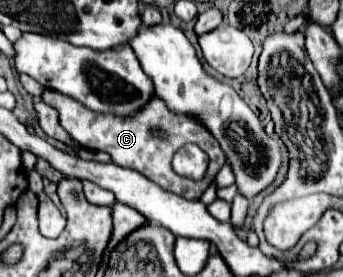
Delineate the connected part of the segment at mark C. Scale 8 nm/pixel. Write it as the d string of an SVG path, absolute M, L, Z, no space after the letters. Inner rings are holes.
M51 89L43 91L43 101L59 111L61 125L81 147L87 147L93 151L107 151L111 155L113 163L135 169L141 175L145 175L149 181L157 183L159 187L173 189L175 195L181 195L185 199L199 199L203 195L203 191L207 189L207 185L215 179L217 171L225 163L225 153L223 153L223 149L219 149L219 143L215 141L215 137L211 137L211 131L207 127L203 127L201 121L195 121L195 117L187 117L187 113L171 113L167 109L167 105L163 105L163 101L159 101L157 95L151 99L149 105L143 105L143 109L139 109L139 113L135 113L135 117L111 117L107 113L91 113L91 109L83 109L83 105L79 105L79 101L75 101L73 97L55 93ZM153 127L165 129L169 133L169 139L167 141L153 139L149 133ZM187 143L199 145L209 155L209 169L207 169L207 175L203 181L183 179L171 167L173 155Z

